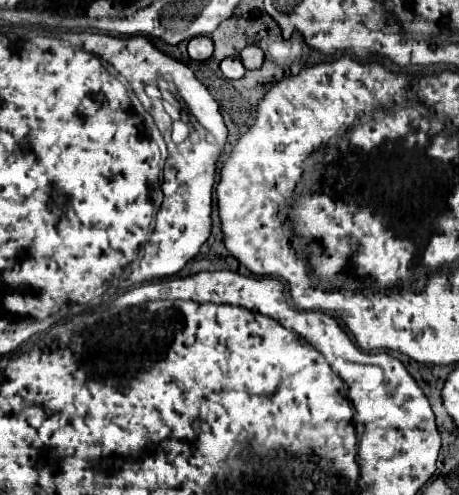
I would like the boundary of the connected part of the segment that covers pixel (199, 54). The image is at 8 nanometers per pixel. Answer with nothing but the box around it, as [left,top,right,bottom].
[187,36,213,60]

